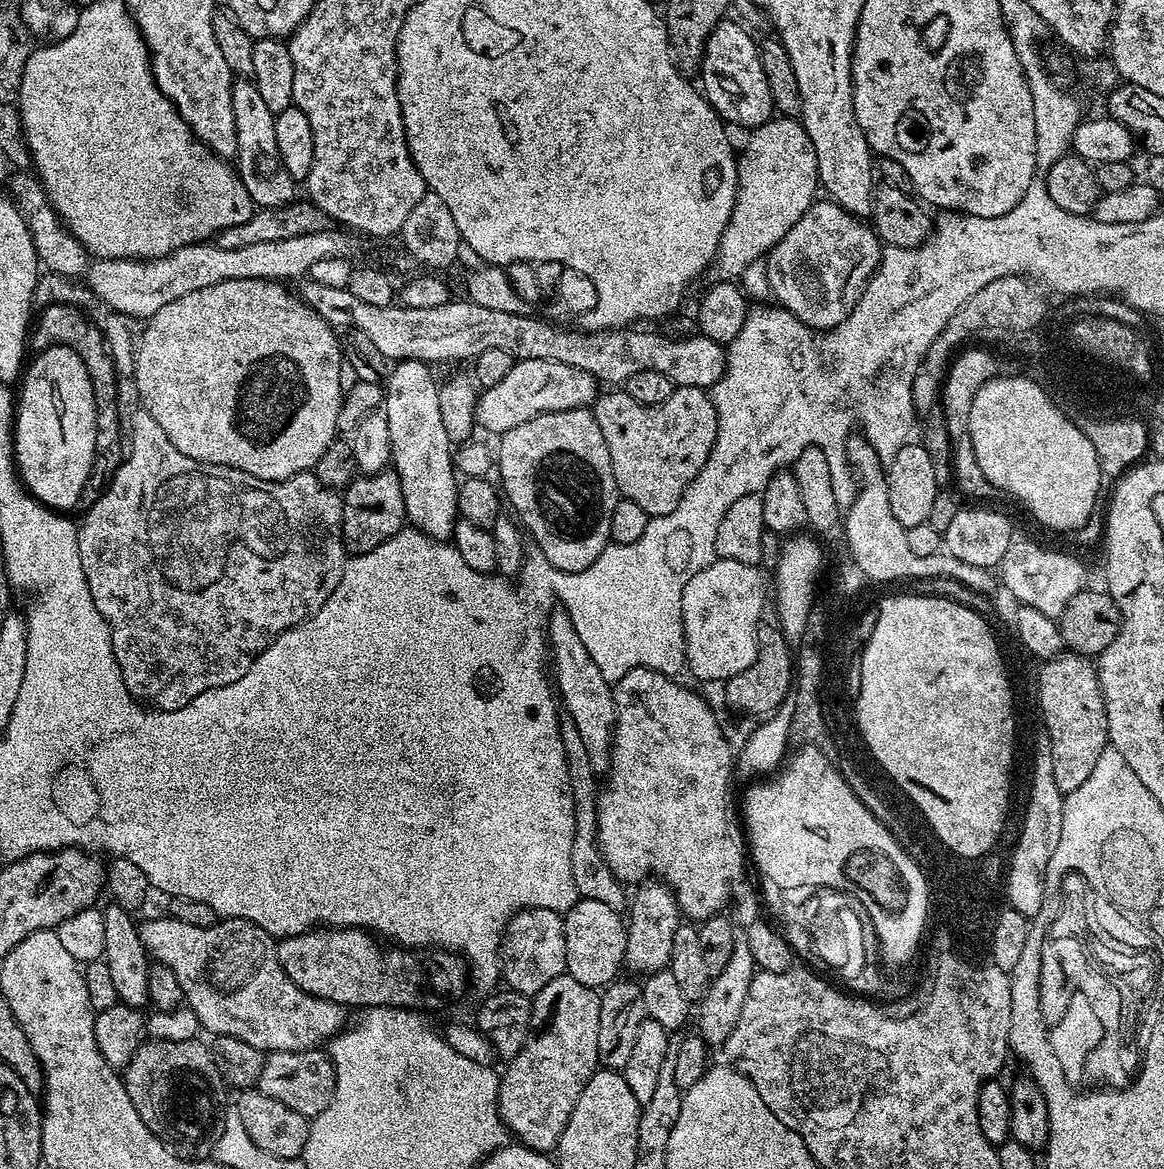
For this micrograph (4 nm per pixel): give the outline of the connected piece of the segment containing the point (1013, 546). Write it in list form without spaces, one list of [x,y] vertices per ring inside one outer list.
[[[1013,538],[1006,554],[1002,554],[1002,562],[998,565],[998,580],[999,583],[1000,580],[1004,583],[1004,592],[1019,605],[1034,607],[1054,621],[1059,621],[1067,603],[1090,584],[1088,572],[1078,557],[1071,556],[1068,552],[1055,552],[1032,540],[1020,538]]]

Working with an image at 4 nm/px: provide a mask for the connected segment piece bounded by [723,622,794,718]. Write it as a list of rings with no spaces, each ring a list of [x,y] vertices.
[[[765,623],[758,630],[758,654],[742,674],[734,674],[723,685],[724,700],[736,712],[765,718],[782,705],[786,692],[794,683],[794,656],[775,623]]]

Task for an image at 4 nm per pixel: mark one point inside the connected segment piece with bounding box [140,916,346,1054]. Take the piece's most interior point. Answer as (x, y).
(230, 975)

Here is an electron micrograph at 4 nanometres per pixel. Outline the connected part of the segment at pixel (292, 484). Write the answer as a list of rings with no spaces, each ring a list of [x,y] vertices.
[[[143,410],[132,415],[130,431],[132,444],[130,440],[130,447],[120,462],[120,468],[112,475],[112,481],[102,498],[94,502],[89,512],[83,513],[84,521],[79,521],[76,529],[78,554],[82,558],[86,582],[90,586],[90,598],[94,598],[94,606],[108,623],[114,658],[122,670],[122,682],[126,682],[126,690],[130,690],[133,698],[147,702],[153,709],[169,712],[186,706],[206,690],[238,682],[238,678],[242,678],[242,674],[250,670],[262,650],[266,650],[283,632],[314,615],[324,605],[326,598],[330,598],[334,586],[338,586],[338,581],[342,578],[346,563],[346,549],[342,538],[344,501],[337,489],[318,482],[315,471],[299,472],[285,480],[263,480],[230,466],[186,458],[186,454],[182,454],[182,450],[178,450],[178,446],[174,446],[174,442],[166,438],[166,430],[162,430],[162,426],[158,426],[158,422],[154,422],[154,418],[150,418],[150,414]]]

